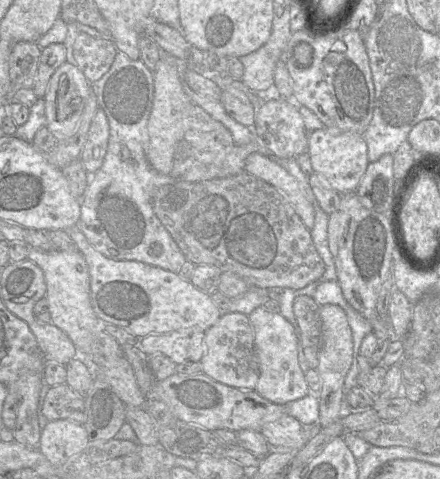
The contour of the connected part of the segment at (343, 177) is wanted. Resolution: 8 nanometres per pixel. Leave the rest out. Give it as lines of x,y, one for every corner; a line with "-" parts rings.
328,128
311,131
308,154
313,171
321,174
340,194
354,193
369,164
363,135
331,131

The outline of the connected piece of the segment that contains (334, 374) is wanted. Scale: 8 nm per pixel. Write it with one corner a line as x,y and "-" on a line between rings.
335,304
320,307
321,316
321,348
317,372
321,378
321,390
315,396
319,400
320,427
327,427
341,417
341,401
345,377
352,364
353,340
352,332
344,310

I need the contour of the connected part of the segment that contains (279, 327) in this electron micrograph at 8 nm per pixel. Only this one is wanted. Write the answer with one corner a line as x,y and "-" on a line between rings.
263,306
248,315
254,330
255,350
260,376
255,391
272,403
285,405
310,393
305,374
298,362
298,350
293,325
280,313
271,312

